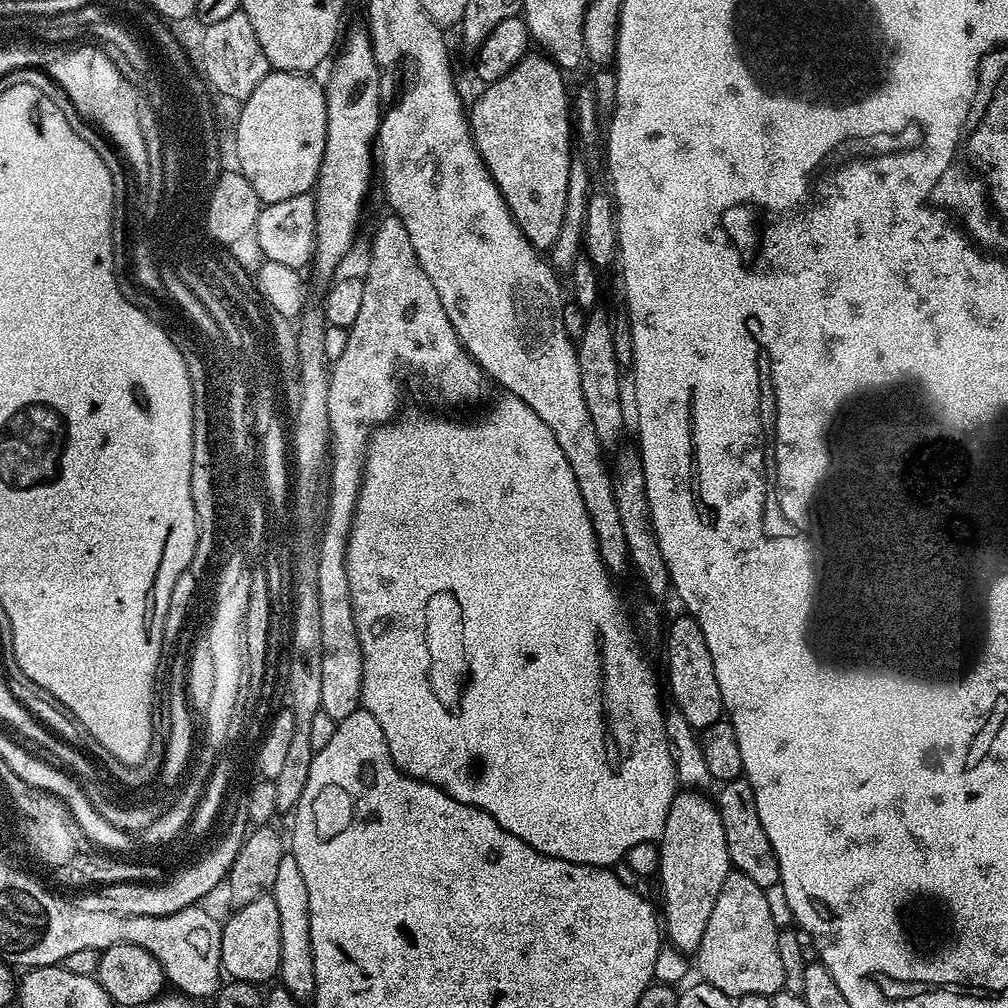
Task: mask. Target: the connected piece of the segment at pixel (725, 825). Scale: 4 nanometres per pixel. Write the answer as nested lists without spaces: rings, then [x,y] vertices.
[[[747,778],[730,780],[719,785],[720,793],[714,796],[718,814],[722,818],[722,830],[726,830],[726,850],[732,859],[735,871],[746,874],[746,878],[762,886],[765,890],[775,889],[780,882],[780,867],[774,854],[774,846],[770,846],[770,838],[766,838],[766,830],[762,830],[762,818],[758,818],[758,802],[754,802],[754,790]]]

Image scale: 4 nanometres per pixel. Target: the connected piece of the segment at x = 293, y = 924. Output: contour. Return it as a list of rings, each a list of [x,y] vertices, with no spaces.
[[[285,854],[278,862],[278,875],[270,889],[274,906],[278,906],[278,930],[282,934],[280,951],[280,970],[278,980],[295,1000],[311,1001],[316,995],[314,986],[314,954],[310,946],[310,902],[306,898],[306,882],[302,879],[302,870],[290,854]]]

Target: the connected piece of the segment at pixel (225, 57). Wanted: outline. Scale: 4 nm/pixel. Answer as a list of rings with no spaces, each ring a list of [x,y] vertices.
[[[238,11],[222,22],[214,22],[203,29],[204,37],[200,40],[200,64],[204,67],[204,76],[224,96],[235,102],[243,102],[266,78],[270,65],[266,54],[262,54],[262,45],[258,42],[258,34],[254,34],[254,26],[250,26],[250,18],[244,11]]]

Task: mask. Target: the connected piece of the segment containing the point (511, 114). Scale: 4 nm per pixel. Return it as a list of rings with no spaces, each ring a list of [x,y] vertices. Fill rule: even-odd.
[[[529,54],[524,56],[518,62],[518,66],[514,66],[505,76],[498,78],[483,89],[485,92],[477,98],[476,105],[473,108],[471,105],[470,108],[470,131],[472,140],[475,142],[478,151],[480,151],[484,164],[488,167],[488,173],[494,178],[494,182],[498,186],[498,190],[502,194],[502,198],[506,202],[506,206],[522,234],[532,244],[533,248],[537,250],[550,250],[556,244],[556,239],[562,230],[562,216],[566,214],[566,186],[570,186],[570,166],[574,159],[574,153],[572,153],[574,120],[570,115],[570,90],[568,94],[568,88],[564,85],[565,73],[547,55],[539,55]]]

